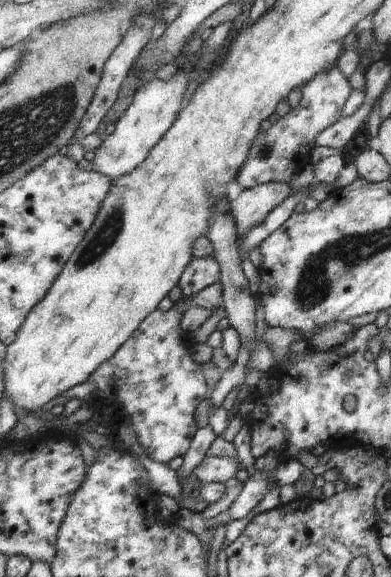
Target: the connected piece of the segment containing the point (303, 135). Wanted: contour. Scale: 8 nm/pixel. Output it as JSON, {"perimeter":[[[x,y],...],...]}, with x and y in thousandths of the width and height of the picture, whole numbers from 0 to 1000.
{"perimeter":[[[857,114],[801,132],[767,154],[762,180],[739,187],[729,201],[714,201],[685,225],[657,232],[657,241],[647,243],[634,277],[627,277],[624,291],[616,291],[604,310],[621,329],[688,315],[739,317],[739,308],[790,282],[793,262],[808,253],[811,232],[867,208],[877,182],[900,156],[890,139]]]}

